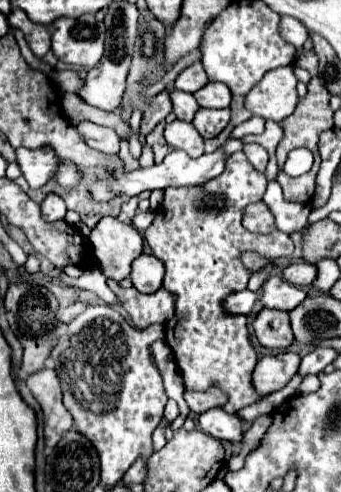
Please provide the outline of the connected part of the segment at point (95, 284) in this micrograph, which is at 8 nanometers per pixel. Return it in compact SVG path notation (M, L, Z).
M96 268L84 270L84 274L78 280L74 280L74 286L98 294L104 302L118 302L114 292L106 286L106 276L100 270L96 270Z

